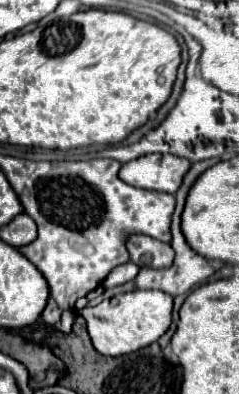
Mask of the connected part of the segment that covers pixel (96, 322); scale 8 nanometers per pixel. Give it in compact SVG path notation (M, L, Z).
M131 291L125 295L115 295L111 299L101 301L95 307L85 307L81 315L87 321L87 329L93 341L93 347L101 355L117 357L139 351L149 343L157 341L171 325L171 311L173 311L173 297L165 295L163 291Z

